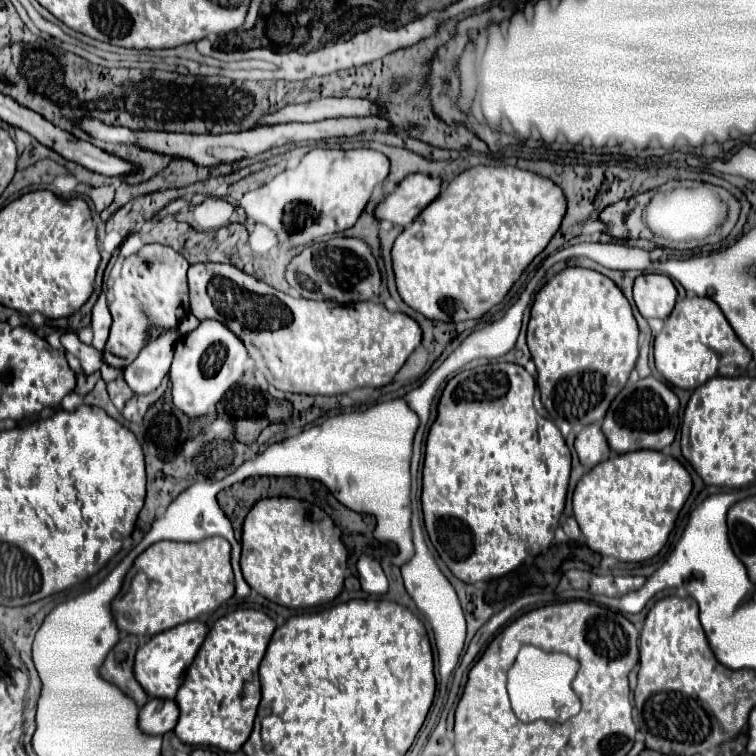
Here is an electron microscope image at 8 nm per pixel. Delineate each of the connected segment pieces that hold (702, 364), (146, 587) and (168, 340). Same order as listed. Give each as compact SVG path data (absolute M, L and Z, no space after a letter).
M683 298L655 336L655 366L675 388L695 390L715 376L743 376L751 362L751 352L735 336L731 324L711 298Z
M221 536L193 544L169 540L155 542L135 558L119 594L111 602L111 614L117 628L133 636L153 636L213 612L235 592L229 554L231 546Z
M175 330L163 334L155 342L147 344L131 366L123 370L123 378L135 394L149 394L159 388L163 378L169 374L173 358L173 342L179 338Z

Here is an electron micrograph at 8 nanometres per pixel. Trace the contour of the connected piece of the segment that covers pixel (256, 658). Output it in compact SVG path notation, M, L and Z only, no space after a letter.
M251 608L229 612L211 626L175 696L179 706L175 734L183 744L219 748L223 752L237 752L245 744L261 700L257 670L273 632L275 622L265 612Z

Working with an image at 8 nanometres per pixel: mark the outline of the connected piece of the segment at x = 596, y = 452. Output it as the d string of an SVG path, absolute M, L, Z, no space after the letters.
M589 424L577 434L575 450L577 450L581 464L587 470L591 470L595 464L599 464L611 456L611 450L607 448L607 440L605 440L599 424Z

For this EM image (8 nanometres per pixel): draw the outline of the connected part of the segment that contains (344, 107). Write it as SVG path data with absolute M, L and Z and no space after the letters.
M321 98L307 104L287 106L271 116L265 116L259 124L283 124L283 122L317 122L325 118L345 116L371 116L379 114L381 108L361 98Z

